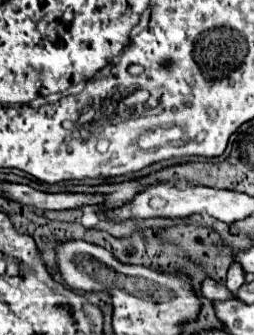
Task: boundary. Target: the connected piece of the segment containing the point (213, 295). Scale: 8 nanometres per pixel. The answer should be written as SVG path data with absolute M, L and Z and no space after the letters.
M206 279L206 281L202 283L200 293L211 301L224 301L234 297L224 285L216 283L214 279Z

